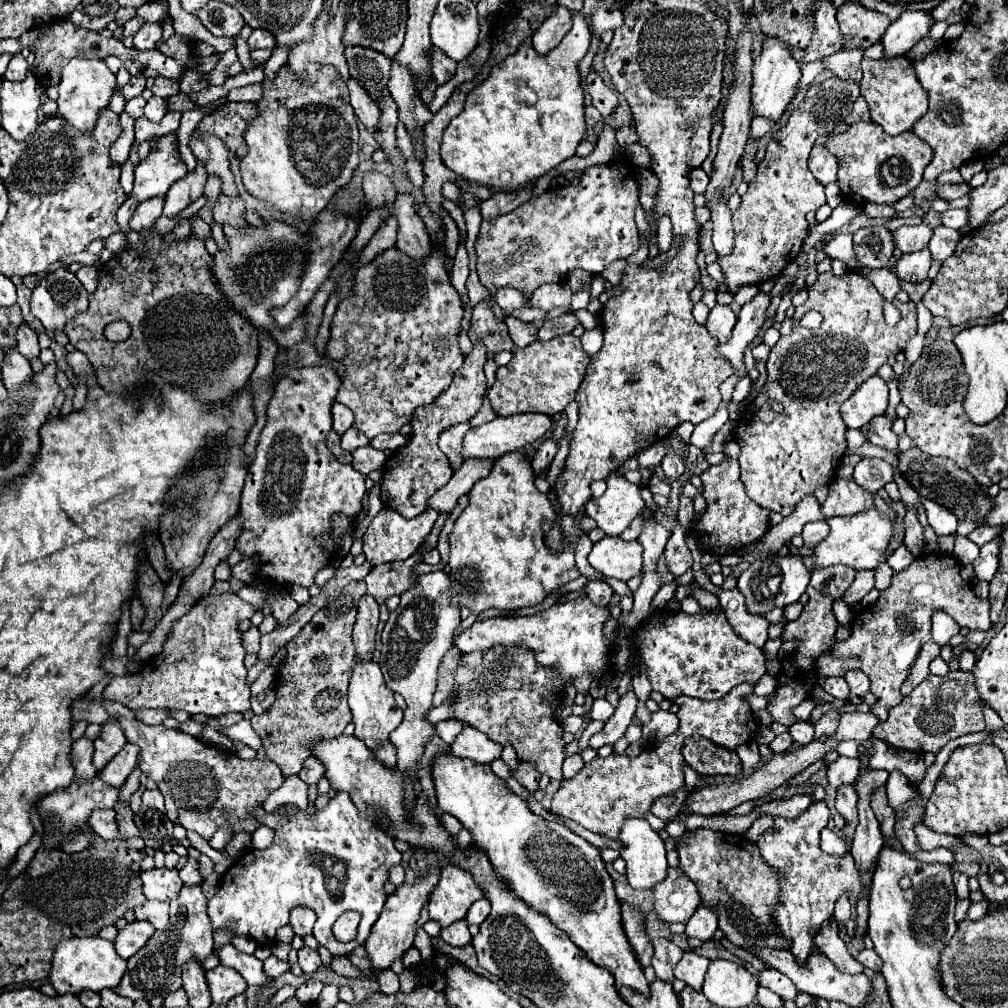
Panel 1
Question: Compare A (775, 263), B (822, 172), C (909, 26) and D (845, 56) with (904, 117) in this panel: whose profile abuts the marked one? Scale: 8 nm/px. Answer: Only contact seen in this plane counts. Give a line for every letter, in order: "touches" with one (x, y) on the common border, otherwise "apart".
A: touches (865, 101)
B: apart
C: touches (895, 57)
D: touches (861, 69)

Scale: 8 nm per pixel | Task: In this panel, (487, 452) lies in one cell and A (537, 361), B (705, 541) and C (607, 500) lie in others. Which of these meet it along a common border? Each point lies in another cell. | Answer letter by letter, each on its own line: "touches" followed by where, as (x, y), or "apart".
A: touches (527, 412)
B: apart
C: apart

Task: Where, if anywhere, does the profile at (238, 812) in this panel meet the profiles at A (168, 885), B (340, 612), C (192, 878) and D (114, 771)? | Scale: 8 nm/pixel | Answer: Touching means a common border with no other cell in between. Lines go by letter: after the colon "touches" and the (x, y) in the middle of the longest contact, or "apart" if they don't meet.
A: apart
B: touches (276, 764)
C: apart
D: touches (139, 750)

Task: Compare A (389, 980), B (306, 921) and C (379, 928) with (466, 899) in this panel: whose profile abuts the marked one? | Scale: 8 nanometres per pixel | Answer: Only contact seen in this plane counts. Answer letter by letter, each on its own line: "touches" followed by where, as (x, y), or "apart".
A: apart
B: apart
C: touches (435, 885)

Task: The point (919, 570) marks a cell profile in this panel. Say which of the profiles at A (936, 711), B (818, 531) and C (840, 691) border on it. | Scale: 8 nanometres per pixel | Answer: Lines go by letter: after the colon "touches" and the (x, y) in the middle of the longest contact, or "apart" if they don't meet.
A: touches (890, 709)
B: apart
C: touches (830, 676)

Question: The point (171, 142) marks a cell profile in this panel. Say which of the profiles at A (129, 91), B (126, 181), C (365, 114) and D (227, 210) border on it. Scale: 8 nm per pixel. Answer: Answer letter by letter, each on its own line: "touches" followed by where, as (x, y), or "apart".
A: apart
B: touches (133, 180)
C: apart
D: apart

